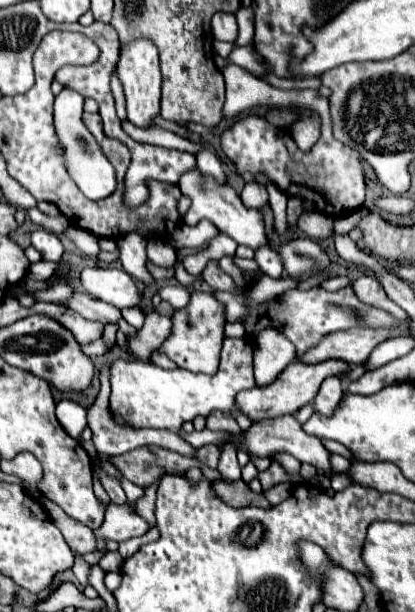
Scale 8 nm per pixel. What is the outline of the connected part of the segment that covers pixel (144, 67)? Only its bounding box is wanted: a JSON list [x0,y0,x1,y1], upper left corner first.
[118,40,162,128]

